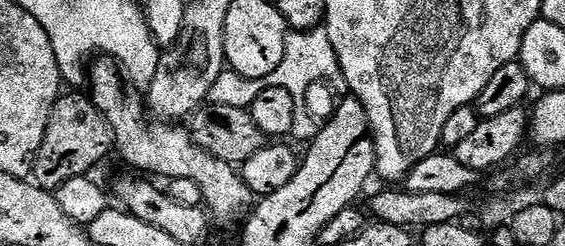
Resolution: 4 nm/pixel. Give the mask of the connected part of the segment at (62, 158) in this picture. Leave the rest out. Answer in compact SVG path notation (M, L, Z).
M63 93L51 109L47 133L43 133L43 145L39 145L39 153L33 162L32 182L46 191L56 192L57 187L63 185L63 181L89 175L92 167L99 166L108 157L109 151L111 155L114 147L111 125L88 94Z

